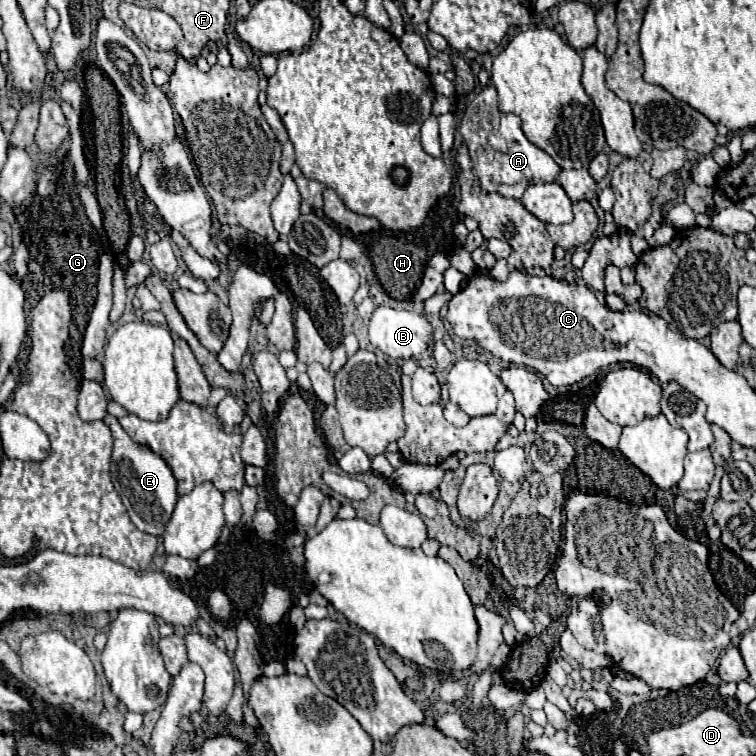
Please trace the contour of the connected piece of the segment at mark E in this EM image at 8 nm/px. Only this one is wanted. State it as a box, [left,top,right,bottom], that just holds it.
[104,415,178,535]

